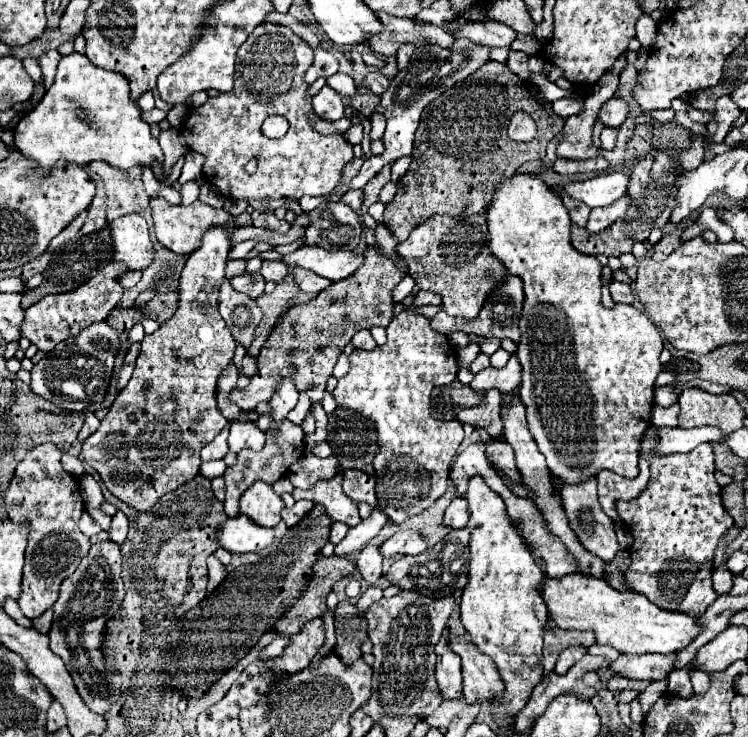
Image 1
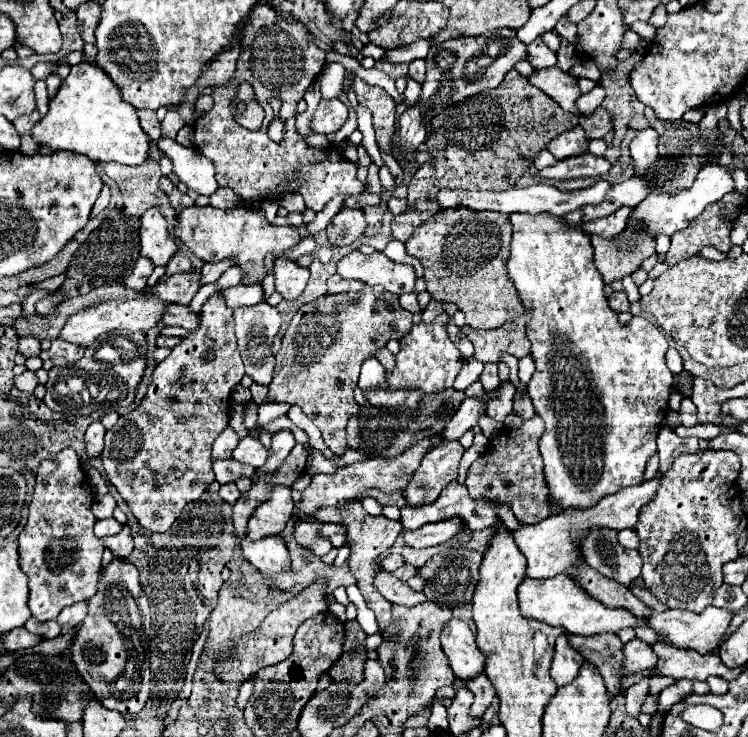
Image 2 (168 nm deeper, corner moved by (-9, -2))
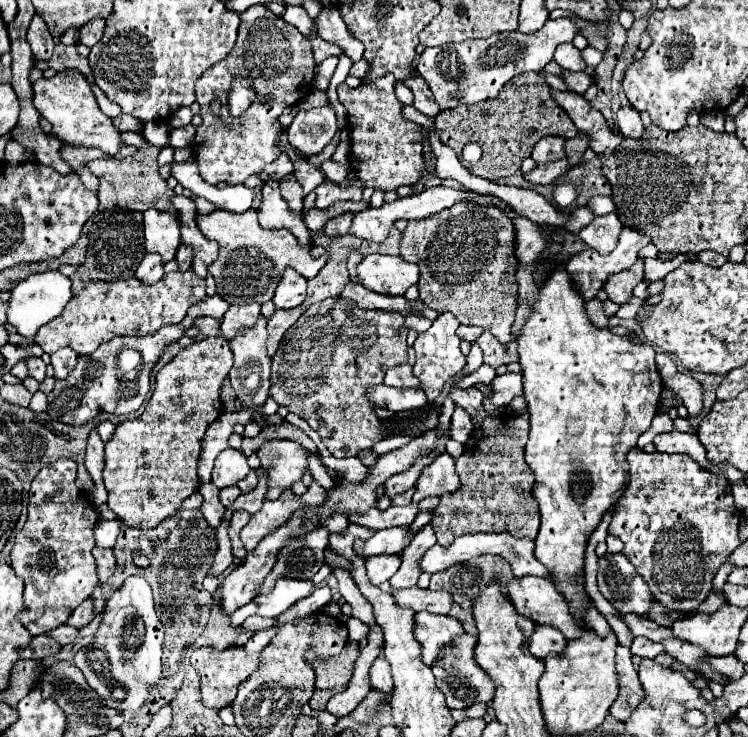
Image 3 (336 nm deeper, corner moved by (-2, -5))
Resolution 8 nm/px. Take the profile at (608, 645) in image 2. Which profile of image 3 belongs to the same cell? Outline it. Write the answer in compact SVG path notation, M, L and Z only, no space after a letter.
M617 645L617 675L619 675L619 697L611 705L611 715L617 721L625 721L631 711L639 705L643 699L643 689L637 679L637 671L631 663L631 653L627 647Z

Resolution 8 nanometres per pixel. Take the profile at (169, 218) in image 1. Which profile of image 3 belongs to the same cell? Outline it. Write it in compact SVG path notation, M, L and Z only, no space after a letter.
M221 209L209 215L197 215L197 227L207 239L219 243L219 257L213 261L213 265L209 265L209 273L217 281L217 295L221 295L229 305L269 301L285 267L293 267L305 279L311 279L327 263L327 255L313 259L309 255L309 249L303 249L289 229L263 229L259 225L255 209L249 209L243 215Z

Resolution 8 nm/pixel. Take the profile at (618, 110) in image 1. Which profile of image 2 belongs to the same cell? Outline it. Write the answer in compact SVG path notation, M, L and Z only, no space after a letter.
M598 108L590 116L580 116L580 126L588 132L588 138L604 138L612 130L612 118L604 108Z

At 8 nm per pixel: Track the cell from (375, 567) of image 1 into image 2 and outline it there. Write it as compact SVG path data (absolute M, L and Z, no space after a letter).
M380 570L380 574L376 576L376 588L392 604L402 604L402 606L410 608L410 606L428 602L428 598L426 598L424 592L412 590L404 580L392 576L386 570Z

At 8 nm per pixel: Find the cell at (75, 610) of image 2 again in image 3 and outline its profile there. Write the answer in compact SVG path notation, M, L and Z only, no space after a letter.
M87 599L85 603L81 603L81 605L71 613L67 625L71 625L71 627L85 627L85 625L93 619L91 611L93 611L93 599Z

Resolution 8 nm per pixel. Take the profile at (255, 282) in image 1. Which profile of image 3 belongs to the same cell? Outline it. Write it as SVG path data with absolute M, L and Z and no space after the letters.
M219 295L205 297L205 301L201 301L201 305L193 305L193 309L189 309L189 313L185 315L185 321L177 325L161 327L155 335L145 335L145 337L113 337L113 341L99 345L99 349L91 353L91 357L79 357L69 377L65 381L57 381L55 389L47 395L49 417L69 425L83 425L93 421L101 411L115 415L135 413L145 401L145 395L149 391L151 369L159 359L161 351L165 349L165 345L181 339L183 331L191 327L195 317L207 315L221 321L227 309L229 303L225 303L223 297Z

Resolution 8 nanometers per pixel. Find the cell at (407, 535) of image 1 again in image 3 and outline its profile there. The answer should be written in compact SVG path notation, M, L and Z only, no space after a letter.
M385 555L385 557L369 557L367 559L367 575L373 585L381 585L389 581L401 565L401 555Z

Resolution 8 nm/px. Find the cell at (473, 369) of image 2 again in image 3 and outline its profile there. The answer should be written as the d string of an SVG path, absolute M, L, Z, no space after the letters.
M455 407L452 415L450 437L465 445L474 431L474 425L469 414L461 407Z

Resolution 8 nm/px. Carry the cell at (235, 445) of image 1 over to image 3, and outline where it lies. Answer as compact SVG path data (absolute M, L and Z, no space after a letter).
M225 449L217 459L213 467L213 483L223 489L235 485L239 479L247 477L251 467L247 465L247 457L239 449Z

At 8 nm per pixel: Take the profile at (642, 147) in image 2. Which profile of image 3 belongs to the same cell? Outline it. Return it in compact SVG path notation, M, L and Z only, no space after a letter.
M629 105L619 109L619 113L617 113L617 125L619 125L621 135L629 137L629 139L641 139L641 135L645 133L645 127L641 123L639 111L629 107Z

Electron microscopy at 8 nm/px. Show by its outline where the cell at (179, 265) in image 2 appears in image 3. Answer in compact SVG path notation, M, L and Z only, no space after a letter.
M179 245L177 255L175 255L175 261L179 263L179 269L181 269L181 271L191 269L191 249L185 247L185 245Z

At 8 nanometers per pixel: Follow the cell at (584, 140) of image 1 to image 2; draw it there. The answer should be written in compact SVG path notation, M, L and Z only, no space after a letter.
M576 126L564 134L560 134L558 138L554 138L550 144L548 144L548 150L552 152L552 156L556 160L564 160L564 158L570 158L570 156L578 156L578 154L584 154L588 152L588 138L586 138L586 132Z

